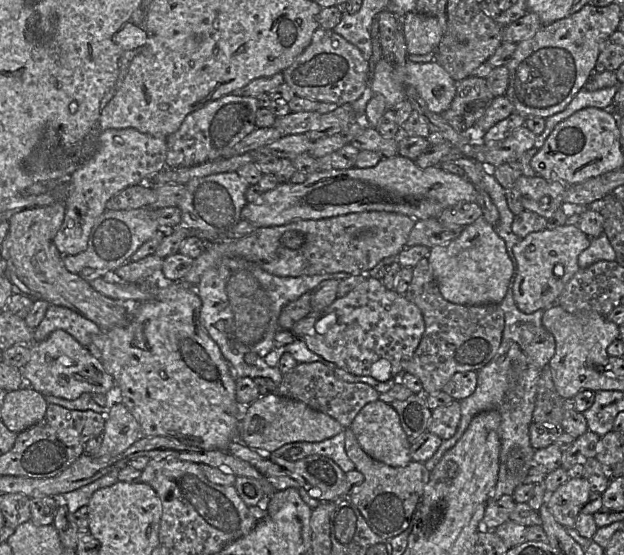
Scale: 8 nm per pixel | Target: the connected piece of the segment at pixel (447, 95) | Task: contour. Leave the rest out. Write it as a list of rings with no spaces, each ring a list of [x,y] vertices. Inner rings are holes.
[[[381,59],[374,67],[371,89],[373,94],[384,96],[387,110],[396,111],[407,99],[406,86],[416,88],[418,94],[426,102],[428,109],[437,114],[442,114],[449,109],[457,91],[457,82],[435,60],[427,63],[407,61],[405,65],[397,65]]]

